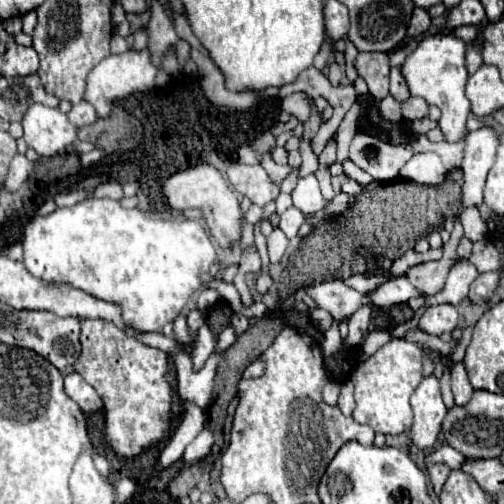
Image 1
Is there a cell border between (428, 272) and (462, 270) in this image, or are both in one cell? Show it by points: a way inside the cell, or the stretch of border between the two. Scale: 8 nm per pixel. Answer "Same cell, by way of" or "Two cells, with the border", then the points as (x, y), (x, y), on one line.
Two cells, with the border (426, 298), (431, 298), (432, 296), (435, 296), (437, 293), (440, 293), (444, 289), (449, 271)

